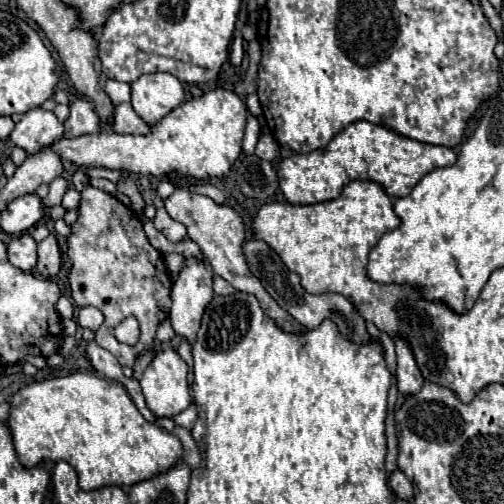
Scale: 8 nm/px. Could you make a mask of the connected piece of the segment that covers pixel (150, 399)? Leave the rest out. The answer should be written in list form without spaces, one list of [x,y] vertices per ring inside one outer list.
[[[173,349],[155,355],[139,381],[147,407],[155,417],[175,417],[189,407],[191,397],[185,395],[189,391],[185,377],[187,365]]]

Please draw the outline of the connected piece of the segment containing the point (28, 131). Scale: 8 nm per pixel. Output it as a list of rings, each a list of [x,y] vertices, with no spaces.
[[[37,107],[23,113],[21,121],[15,123],[9,141],[23,147],[27,153],[37,153],[59,137],[63,137],[63,125],[57,121],[55,113]]]

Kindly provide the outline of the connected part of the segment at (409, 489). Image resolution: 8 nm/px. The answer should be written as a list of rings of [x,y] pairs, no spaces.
[[[395,469],[395,471],[389,475],[389,485],[391,485],[391,489],[393,489],[401,499],[411,499],[411,495],[413,495],[413,485],[411,485],[411,481],[403,475],[403,471]]]

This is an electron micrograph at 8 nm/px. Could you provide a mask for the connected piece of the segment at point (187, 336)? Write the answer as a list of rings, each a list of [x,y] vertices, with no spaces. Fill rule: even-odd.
[[[189,259],[185,261],[179,279],[171,291],[171,325],[175,333],[187,341],[189,345],[195,343],[195,335],[199,331],[199,323],[207,303],[213,299],[213,271],[211,265],[205,261]]]

